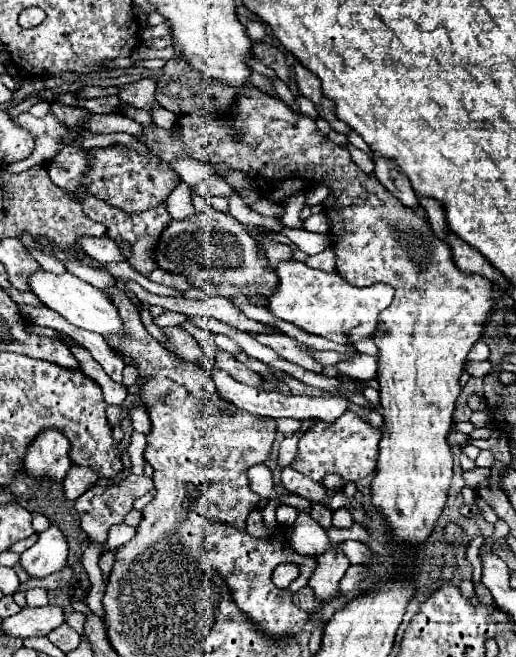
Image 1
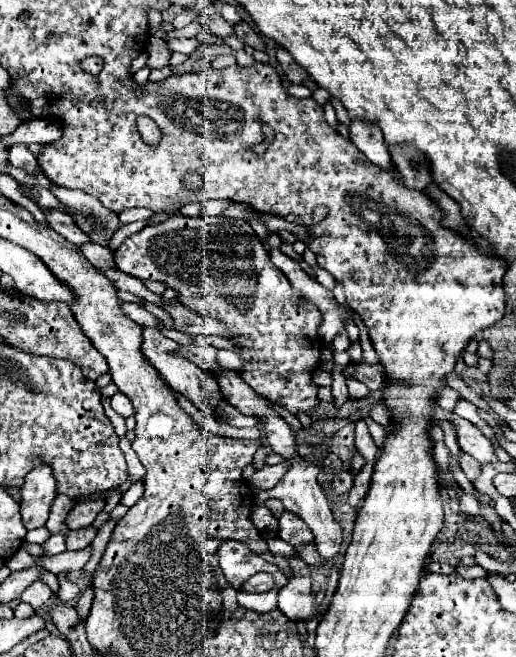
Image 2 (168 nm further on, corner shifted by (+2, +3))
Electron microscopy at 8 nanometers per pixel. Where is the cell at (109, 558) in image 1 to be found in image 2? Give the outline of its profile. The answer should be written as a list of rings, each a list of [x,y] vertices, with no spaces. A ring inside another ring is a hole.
[[[88,588],[76,602],[76,612],[80,616],[80,620],[86,620],[88,618],[88,612],[90,612],[90,604],[92,604],[92,598],[94,598],[94,592],[92,588]]]

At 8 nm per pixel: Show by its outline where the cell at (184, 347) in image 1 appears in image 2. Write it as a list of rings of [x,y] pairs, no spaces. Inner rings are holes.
[[[148,326],[142,328],[142,348],[140,348],[142,356],[158,370],[158,374],[164,378],[164,382],[172,390],[176,390],[184,398],[188,398],[198,410],[202,410],[206,414],[212,412],[222,402],[222,396],[218,394],[218,384],[214,382],[214,376],[204,372],[198,364],[194,364],[194,362],[190,362],[186,358],[180,358],[176,354],[176,348],[178,348],[178,344],[174,340],[170,340],[170,338],[164,338],[158,332],[158,328],[148,328]]]

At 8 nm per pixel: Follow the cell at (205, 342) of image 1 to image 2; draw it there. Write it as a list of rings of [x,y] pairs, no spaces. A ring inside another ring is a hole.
[[[144,302],[142,306],[144,306],[148,312],[152,312],[156,318],[160,318],[168,328],[172,328],[172,318],[170,318],[170,316],[160,308],[160,306],[156,306],[156,304],[152,304],[152,302]]]

